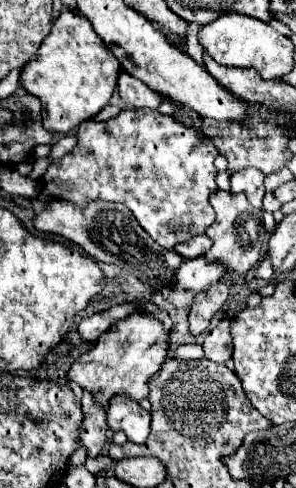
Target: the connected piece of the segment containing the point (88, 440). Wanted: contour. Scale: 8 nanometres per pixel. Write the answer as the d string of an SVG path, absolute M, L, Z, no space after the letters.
M85 392L81 400L83 408L83 424L81 434L77 436L77 446L87 452L87 458L97 458L107 442L107 422L105 410L93 402L93 396Z

